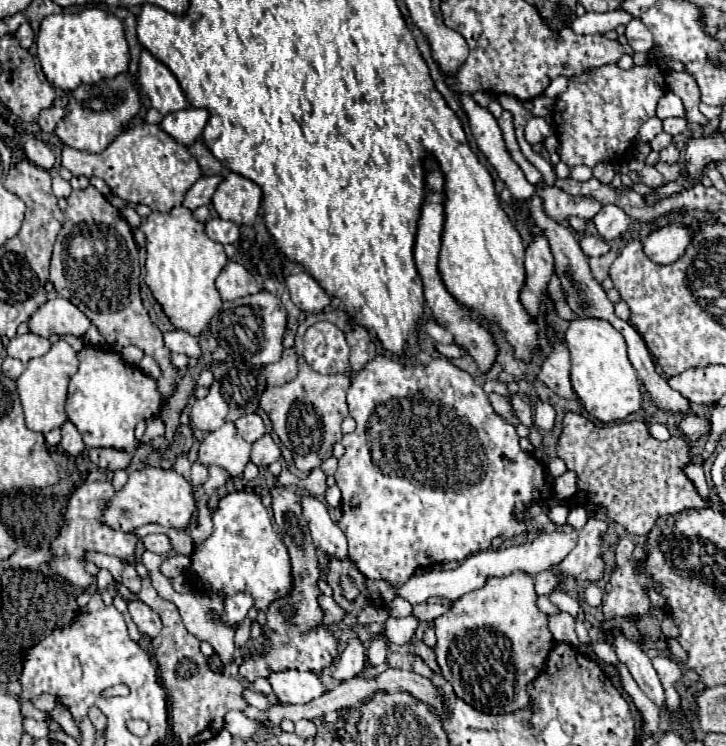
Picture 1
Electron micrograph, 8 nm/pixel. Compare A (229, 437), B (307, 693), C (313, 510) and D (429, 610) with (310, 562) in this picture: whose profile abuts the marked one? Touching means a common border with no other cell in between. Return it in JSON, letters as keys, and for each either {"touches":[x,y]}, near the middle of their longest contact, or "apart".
{"A":"apart","B":{"touches":[291,668]},"C":{"touches":[305,521]},"D":"apart"}

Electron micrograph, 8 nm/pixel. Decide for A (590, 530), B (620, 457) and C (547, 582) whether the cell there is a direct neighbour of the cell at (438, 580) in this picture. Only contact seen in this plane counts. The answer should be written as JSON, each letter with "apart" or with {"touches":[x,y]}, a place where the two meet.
{"A":{"touches":[574,545]},"B":{"touches":[585,508]},"C":{"touches":[540,571]}}

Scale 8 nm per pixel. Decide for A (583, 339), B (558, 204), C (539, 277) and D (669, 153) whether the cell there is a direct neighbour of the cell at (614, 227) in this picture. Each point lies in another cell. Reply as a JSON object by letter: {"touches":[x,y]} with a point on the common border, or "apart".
{"A":"apart","B":{"touches":[595,214]},"C":"apart","D":"apart"}

